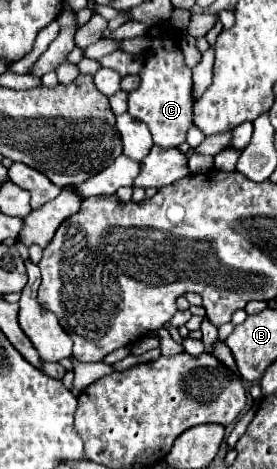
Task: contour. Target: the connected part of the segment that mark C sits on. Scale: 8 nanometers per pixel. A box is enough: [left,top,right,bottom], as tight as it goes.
[128,25,192,149]

